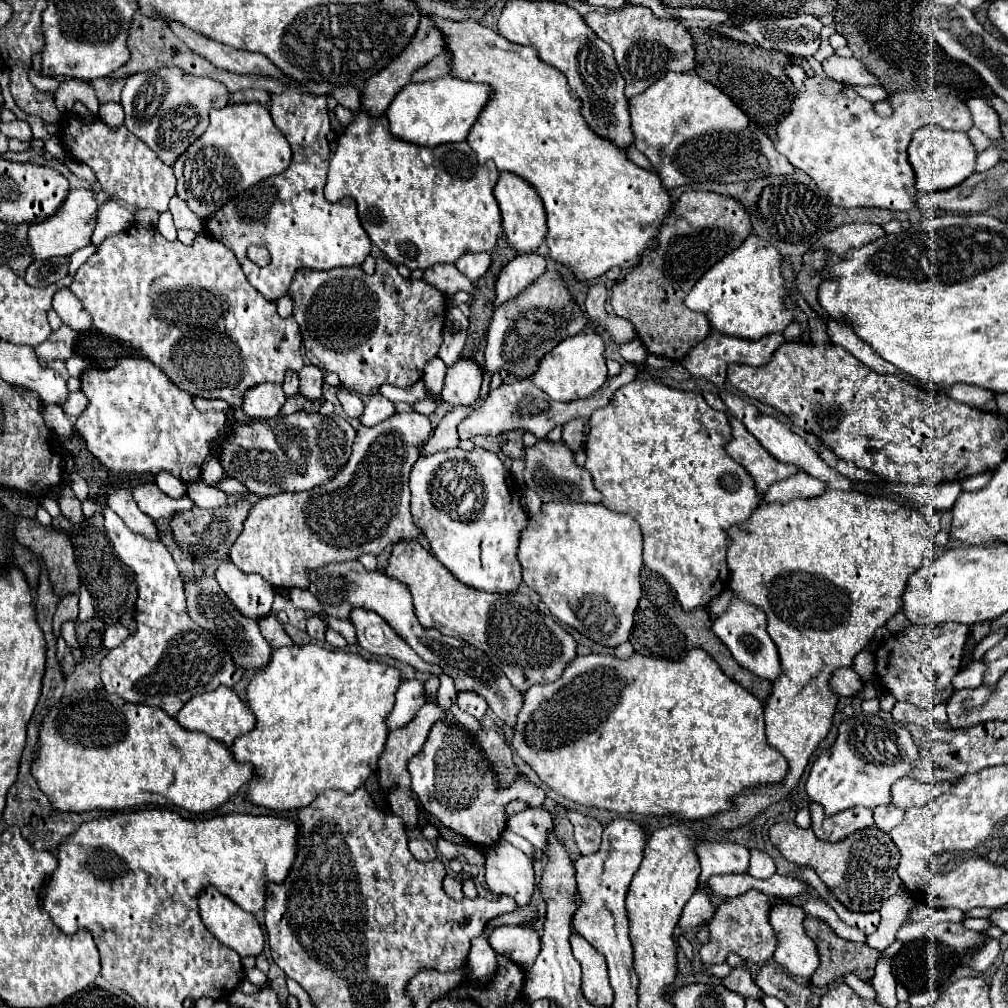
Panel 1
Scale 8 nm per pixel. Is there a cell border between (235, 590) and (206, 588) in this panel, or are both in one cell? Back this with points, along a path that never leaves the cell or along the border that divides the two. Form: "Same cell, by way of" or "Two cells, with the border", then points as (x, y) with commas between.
Two cells, with the border (215, 576), (220, 588), (239, 610), (239, 613), (258, 622)

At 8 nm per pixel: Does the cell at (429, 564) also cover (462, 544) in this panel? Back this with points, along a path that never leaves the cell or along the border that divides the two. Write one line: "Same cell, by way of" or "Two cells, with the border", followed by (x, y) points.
Two cells, with the border (431, 550), (435, 557), (461, 583), (473, 589), (487, 593), (510, 593), (519, 590)

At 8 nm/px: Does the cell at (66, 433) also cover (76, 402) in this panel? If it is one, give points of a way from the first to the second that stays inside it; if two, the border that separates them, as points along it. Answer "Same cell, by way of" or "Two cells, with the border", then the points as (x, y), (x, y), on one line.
Two cells, with the border (60, 406), (61, 409), (63, 409), (63, 411), (68, 416)

